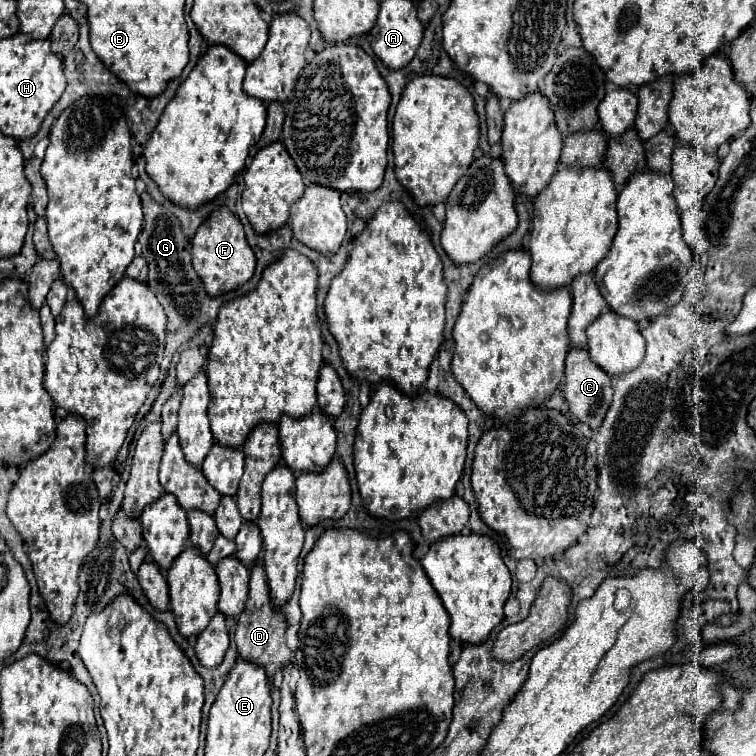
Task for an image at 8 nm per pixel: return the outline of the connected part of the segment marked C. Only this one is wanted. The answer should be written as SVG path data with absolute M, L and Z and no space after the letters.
M574 348L568 352L568 358L566 358L566 376L562 384L562 394L570 404L570 414L576 416L576 420L580 422L590 424L592 430L596 430L598 422L602 422L602 418L606 416L606 410L612 400L610 376L590 360L590 354L584 348Z

